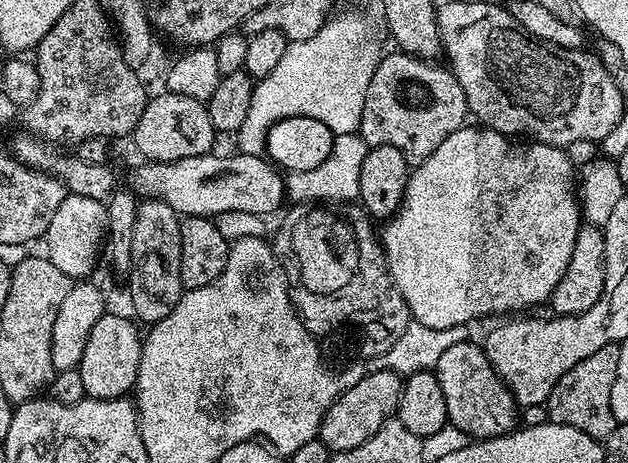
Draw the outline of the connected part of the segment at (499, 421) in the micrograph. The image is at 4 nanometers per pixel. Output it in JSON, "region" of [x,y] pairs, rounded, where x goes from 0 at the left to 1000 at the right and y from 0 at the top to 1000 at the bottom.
{"region":[[[718,737],[715,752],[696,769],[689,808],[697,816],[707,851],[718,922],[725,920],[732,935],[744,937],[744,948],[772,950],[814,935],[826,918],[828,879],[818,864],[817,847],[787,799],[761,739]]]}

